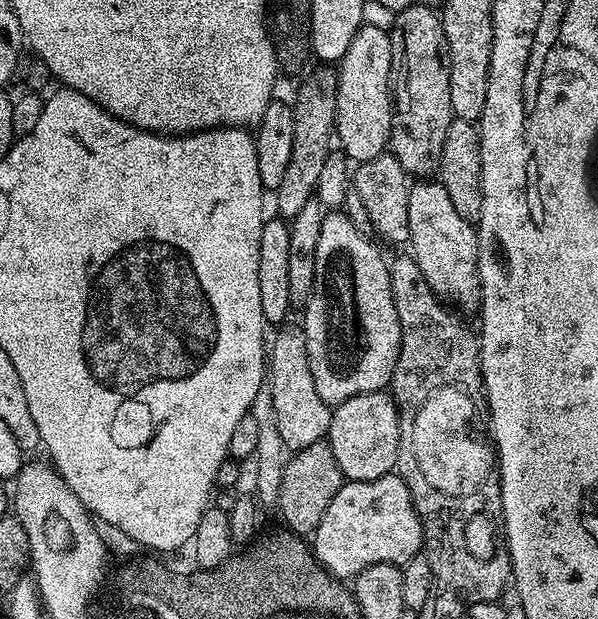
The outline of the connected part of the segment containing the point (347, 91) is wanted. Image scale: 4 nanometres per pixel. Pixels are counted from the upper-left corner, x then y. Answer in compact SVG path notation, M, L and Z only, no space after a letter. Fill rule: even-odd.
M365 23L354 35L346 55L338 63L340 86L335 86L335 140L349 162L374 159L389 148L392 139L394 93L390 88L392 72L392 38L387 28Z

